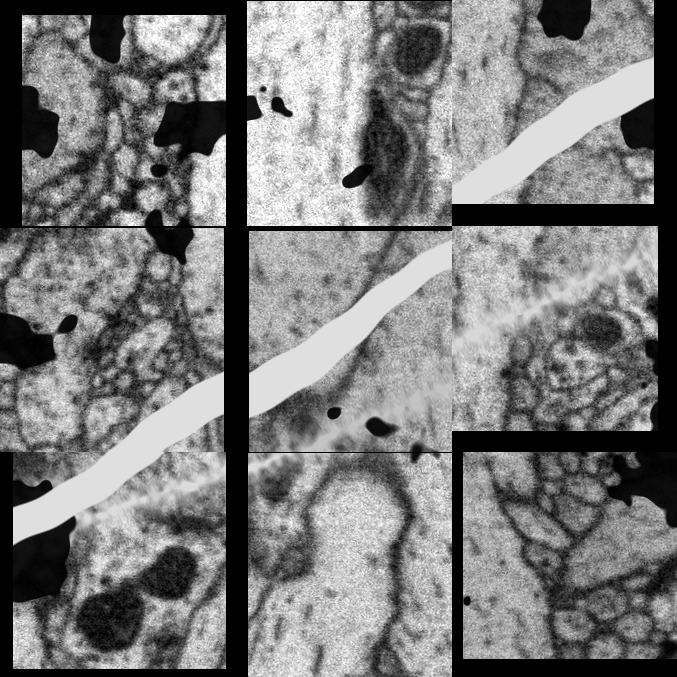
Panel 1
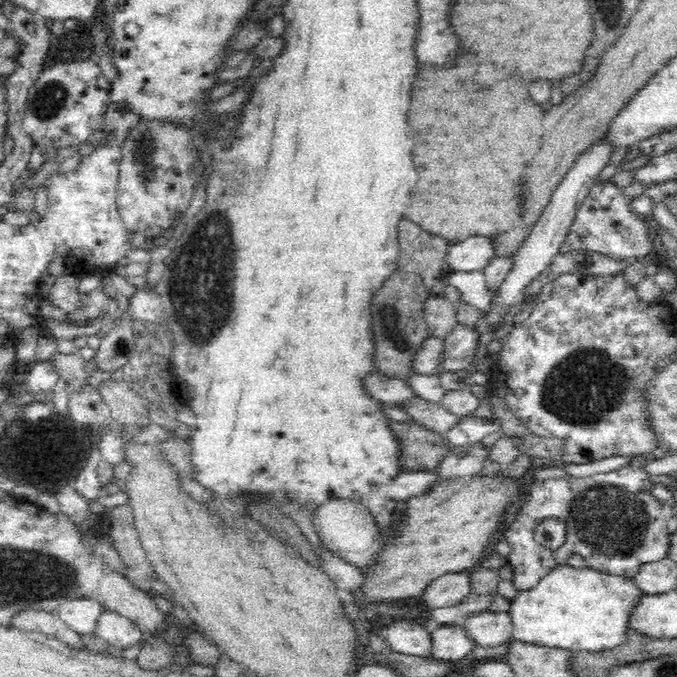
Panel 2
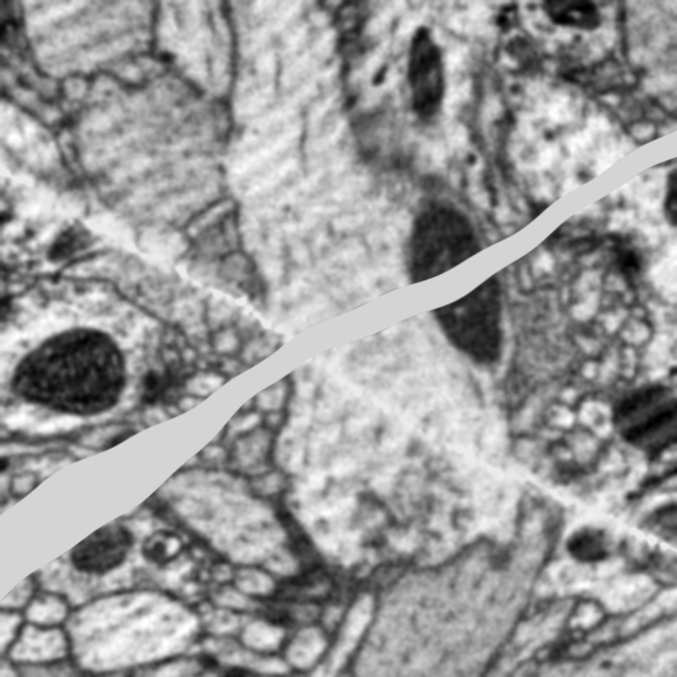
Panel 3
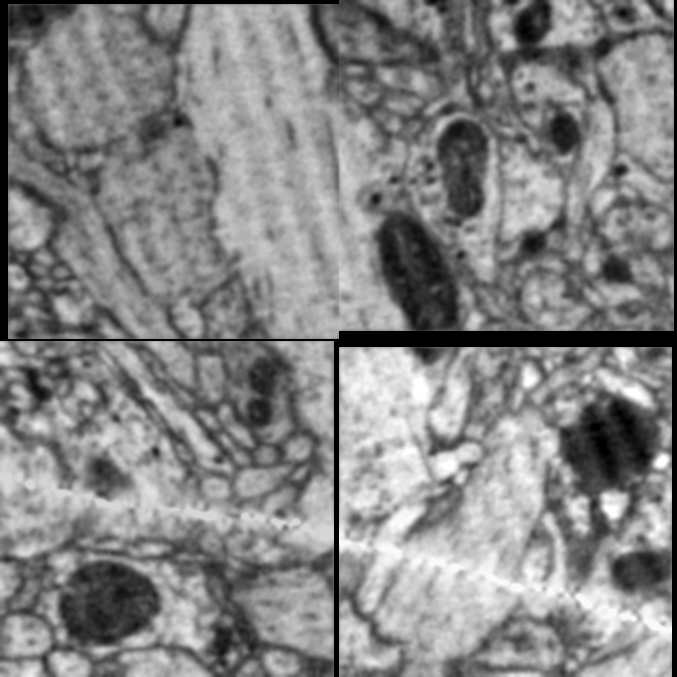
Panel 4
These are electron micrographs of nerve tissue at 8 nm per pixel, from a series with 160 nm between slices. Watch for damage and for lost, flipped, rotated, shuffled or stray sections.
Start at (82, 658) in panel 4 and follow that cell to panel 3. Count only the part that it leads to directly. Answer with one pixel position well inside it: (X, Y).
(47, 609)

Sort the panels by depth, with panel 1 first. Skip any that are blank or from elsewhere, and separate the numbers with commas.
1, 3, 2, 4

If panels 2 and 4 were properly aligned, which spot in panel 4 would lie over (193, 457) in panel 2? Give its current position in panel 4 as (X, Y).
(467, 483)

